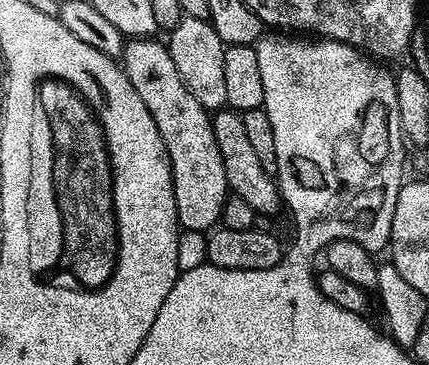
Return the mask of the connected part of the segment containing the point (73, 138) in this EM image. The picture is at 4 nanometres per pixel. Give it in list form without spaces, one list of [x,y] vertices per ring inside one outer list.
[[[46,79],[38,85],[47,122],[53,132],[54,147],[54,191],[57,194],[58,211],[62,219],[62,251],[60,260],[69,268],[78,286],[99,289],[113,278],[117,270],[119,238],[117,236],[117,212],[113,210],[113,165],[109,162],[109,145],[96,113],[84,95],[66,81]]]

